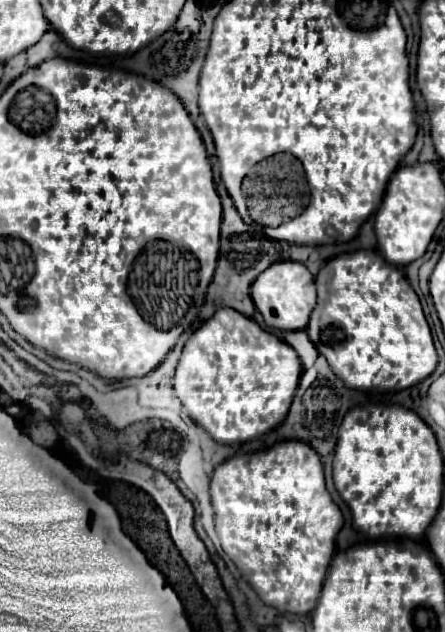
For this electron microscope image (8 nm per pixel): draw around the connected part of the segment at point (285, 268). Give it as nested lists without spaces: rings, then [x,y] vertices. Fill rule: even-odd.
[[[276,261],[266,269],[266,273],[258,275],[258,281],[252,285],[252,299],[256,309],[262,313],[264,323],[284,331],[306,329],[308,317],[316,305],[316,287],[314,277],[306,269],[306,265],[296,261]]]

